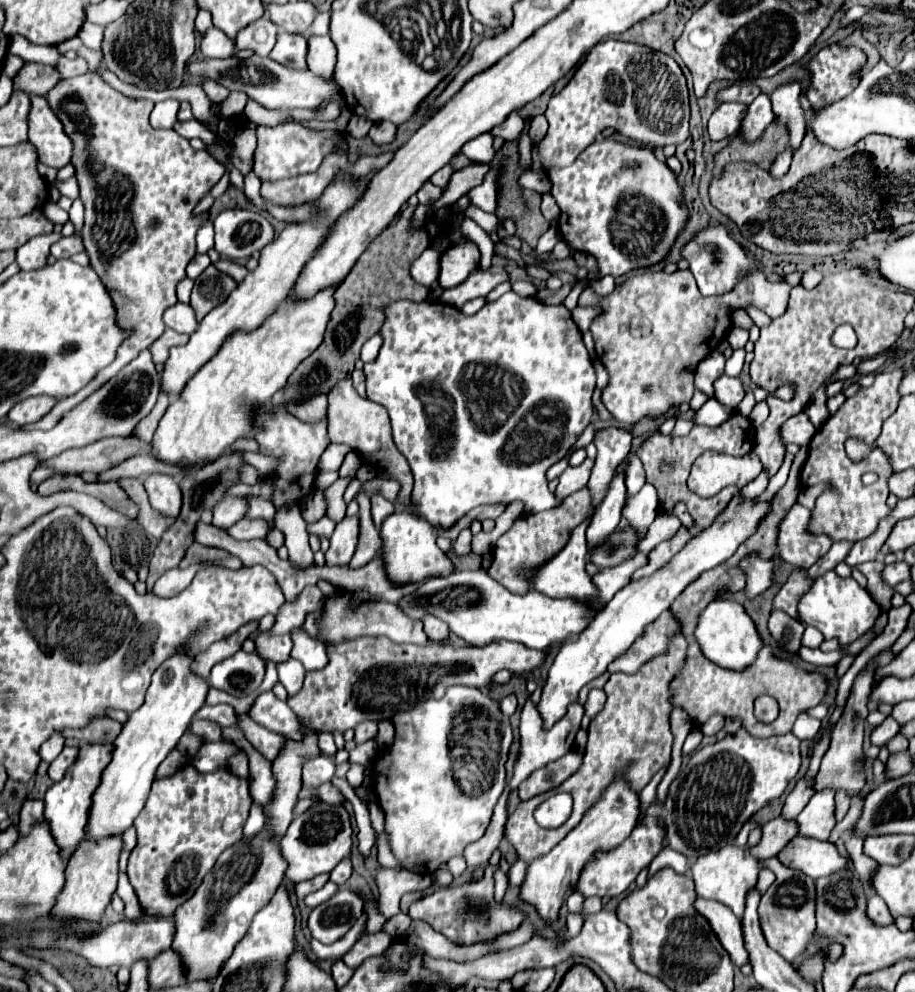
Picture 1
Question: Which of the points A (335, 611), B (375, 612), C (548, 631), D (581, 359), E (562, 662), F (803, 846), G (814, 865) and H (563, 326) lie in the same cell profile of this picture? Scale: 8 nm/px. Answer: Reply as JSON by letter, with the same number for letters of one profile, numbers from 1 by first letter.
{"A":1,"B":1,"C":2,"D":3,"E":4,"F":5,"G":5,"H":3}

